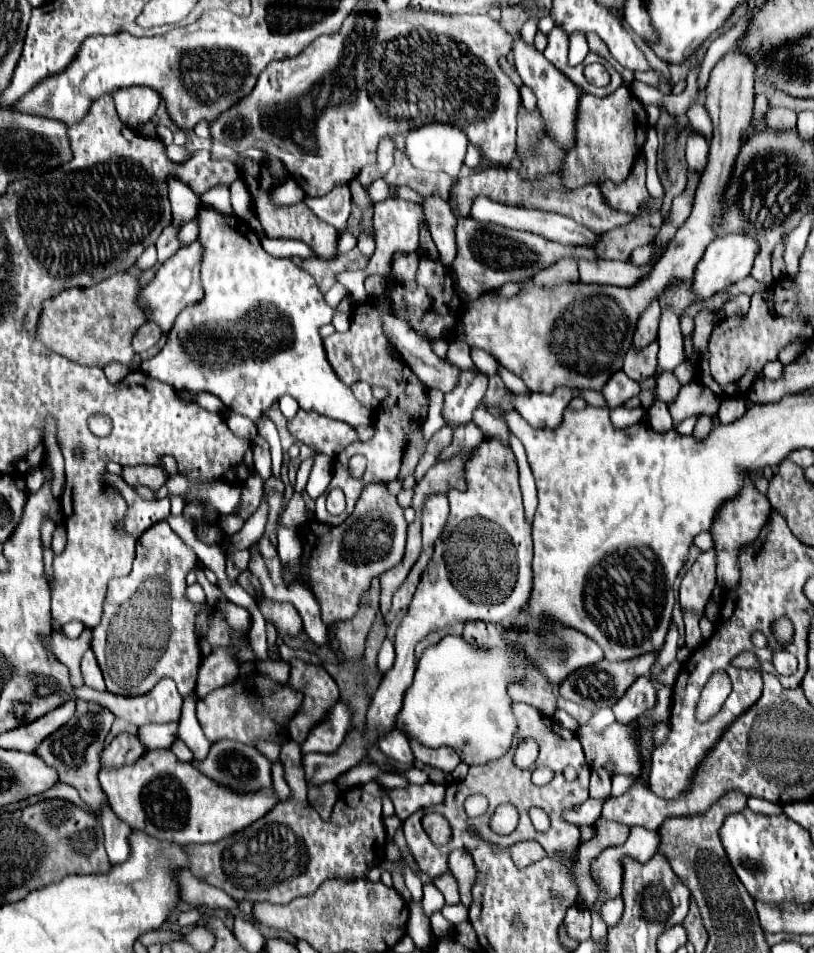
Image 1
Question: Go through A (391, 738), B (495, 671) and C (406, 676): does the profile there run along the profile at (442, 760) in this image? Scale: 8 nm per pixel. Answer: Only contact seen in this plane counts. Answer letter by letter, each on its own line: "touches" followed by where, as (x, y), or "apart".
A: touches (411, 751)
B: touches (437, 747)
C: apart

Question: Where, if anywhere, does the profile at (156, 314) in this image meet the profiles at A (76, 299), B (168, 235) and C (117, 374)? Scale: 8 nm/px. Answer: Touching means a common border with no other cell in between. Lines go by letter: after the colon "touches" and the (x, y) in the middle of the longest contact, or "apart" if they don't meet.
A: touches (139, 305)
B: touches (171, 256)
C: apart

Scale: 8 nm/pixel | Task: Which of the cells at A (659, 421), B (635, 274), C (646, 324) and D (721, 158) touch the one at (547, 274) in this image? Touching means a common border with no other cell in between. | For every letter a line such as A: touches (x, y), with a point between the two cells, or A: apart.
A: apart
B: touches (577, 271)
C: apart
D: touches (552, 285)

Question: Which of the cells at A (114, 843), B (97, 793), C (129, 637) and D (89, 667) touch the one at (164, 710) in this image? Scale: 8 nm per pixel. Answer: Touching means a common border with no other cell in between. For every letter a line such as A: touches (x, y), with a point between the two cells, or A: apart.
A: apart
B: touches (98, 704)
C: touches (150, 689)
D: touches (94, 688)

